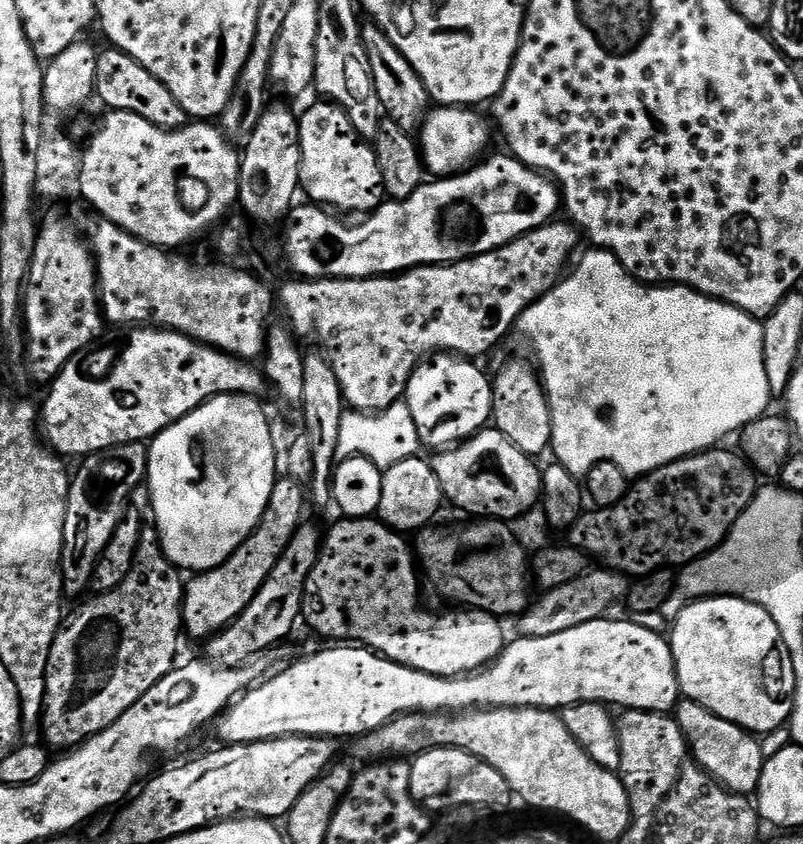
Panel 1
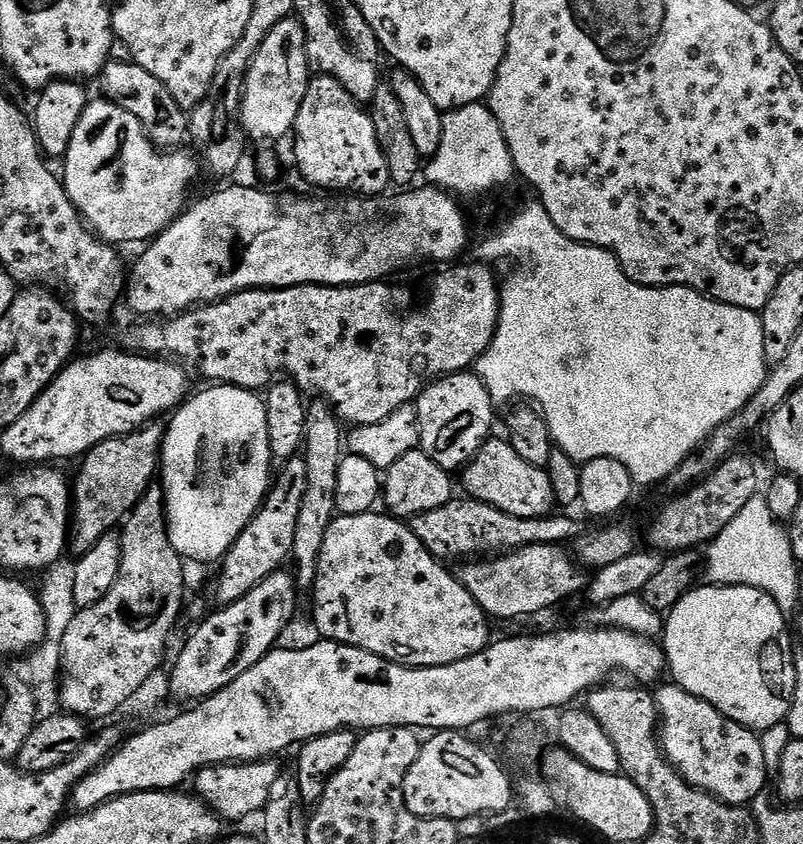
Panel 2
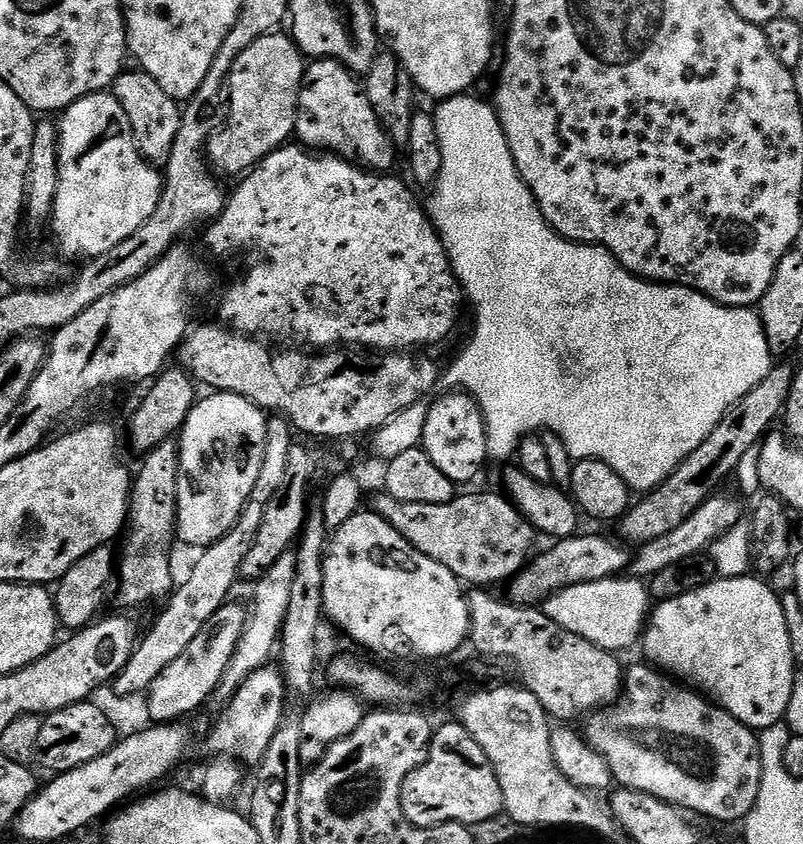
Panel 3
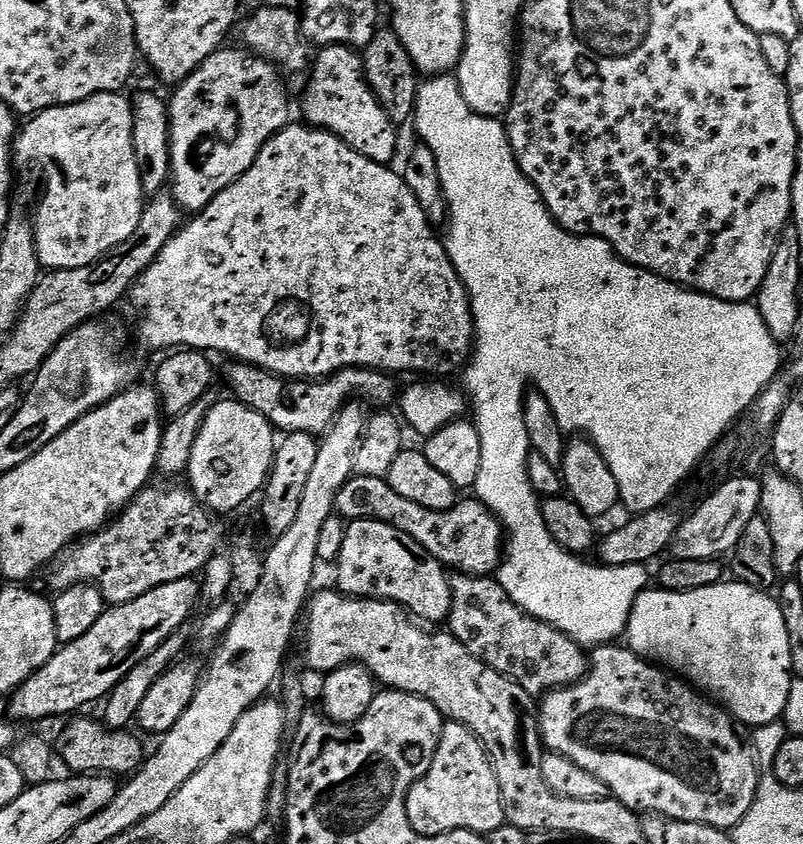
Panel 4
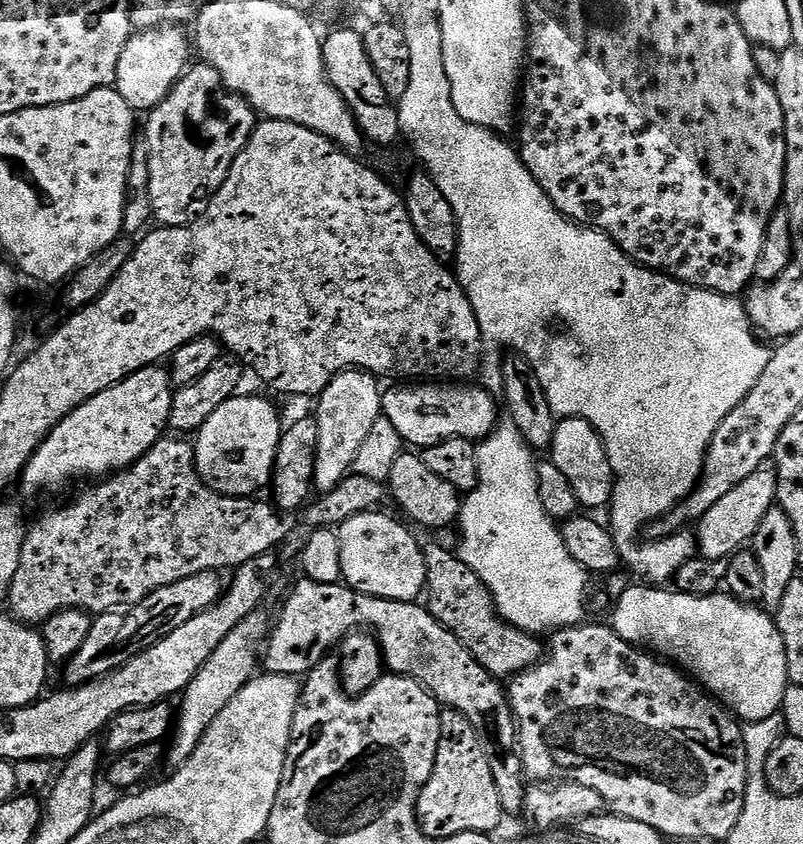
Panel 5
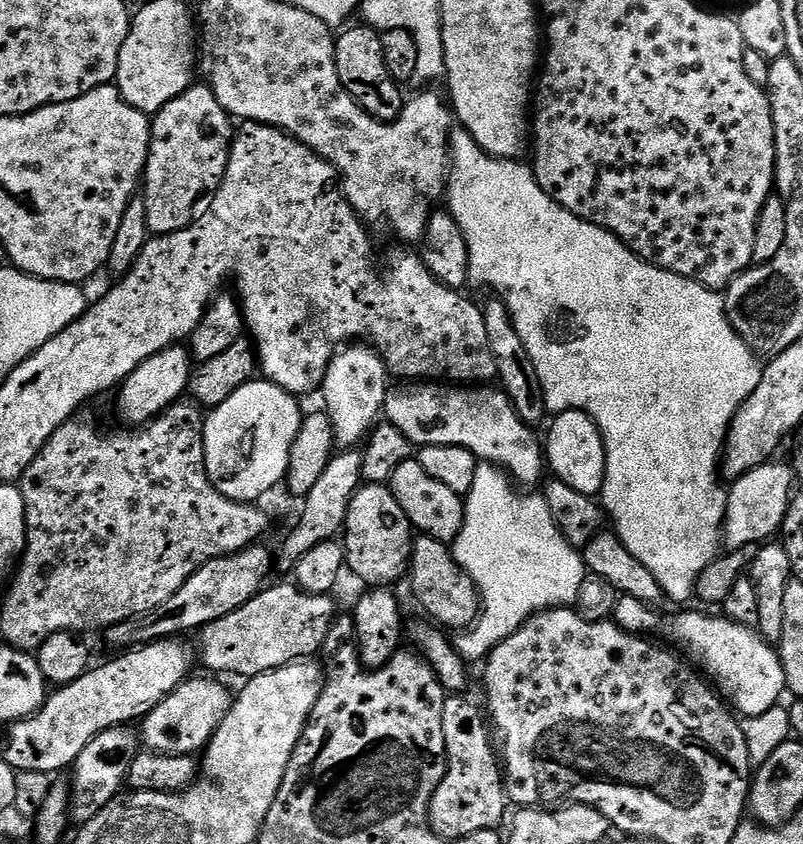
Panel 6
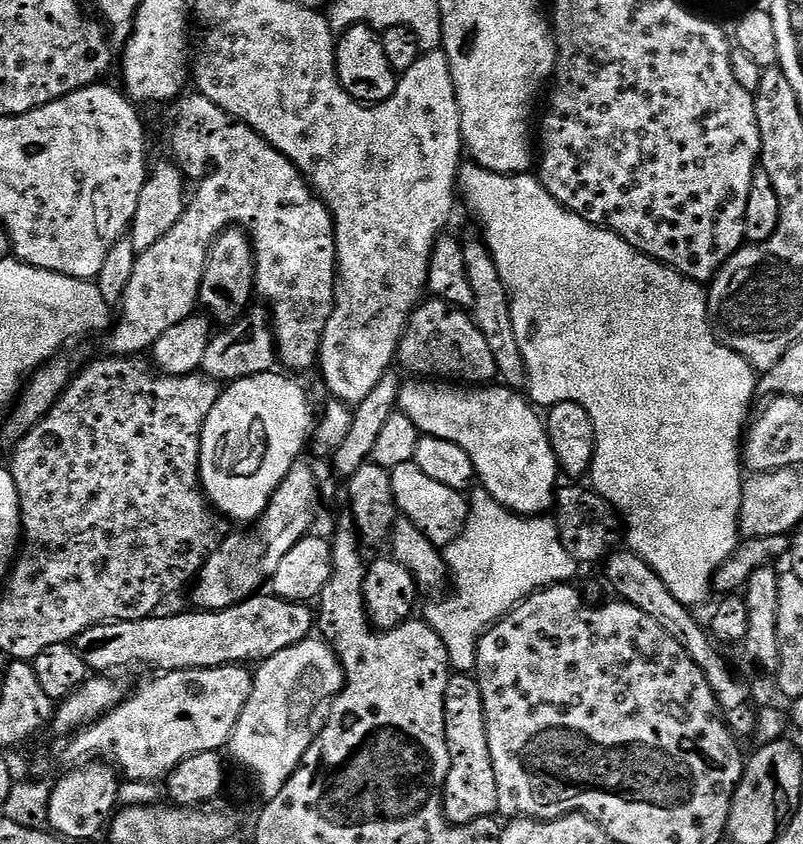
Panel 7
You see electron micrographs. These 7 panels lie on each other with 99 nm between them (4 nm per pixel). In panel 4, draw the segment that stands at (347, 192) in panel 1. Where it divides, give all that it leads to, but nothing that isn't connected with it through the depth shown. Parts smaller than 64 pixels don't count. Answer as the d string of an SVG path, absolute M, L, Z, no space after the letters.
M326 44L315 53L314 59L310 64L310 71L307 73L308 85L304 88L304 116L311 127L325 128L328 132L333 132L338 139L346 142L358 154L370 158L379 164L391 165L392 159L396 156L396 132L397 125L382 110L378 98L372 92L368 85L368 80L364 77L364 58L363 55L355 48L347 48L342 44Z

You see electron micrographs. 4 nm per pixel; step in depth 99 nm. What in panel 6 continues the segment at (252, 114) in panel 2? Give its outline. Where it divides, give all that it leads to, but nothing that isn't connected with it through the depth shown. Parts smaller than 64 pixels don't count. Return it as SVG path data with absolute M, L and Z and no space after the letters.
M196 82L162 106L151 117L150 127L148 161L144 163L142 177L146 226L152 236L165 236L189 228L198 218L196 204L203 205L224 181L234 120L222 102L218 102L214 90L203 82Z

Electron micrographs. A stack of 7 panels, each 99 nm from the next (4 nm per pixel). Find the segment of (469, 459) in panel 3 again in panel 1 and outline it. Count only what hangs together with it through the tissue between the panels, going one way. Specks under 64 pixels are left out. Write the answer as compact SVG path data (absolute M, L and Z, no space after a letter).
M433 354L427 360L420 361L410 374L404 400L409 406L411 417L414 418L414 425L417 426L420 443L425 449L443 450L454 444L461 444L491 421L492 381L489 373L484 373L476 364L479 363L455 354Z

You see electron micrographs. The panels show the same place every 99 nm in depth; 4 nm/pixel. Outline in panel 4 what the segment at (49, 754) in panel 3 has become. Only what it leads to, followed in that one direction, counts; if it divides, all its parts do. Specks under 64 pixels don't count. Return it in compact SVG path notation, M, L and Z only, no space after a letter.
M80 714L75 718L69 719L64 729L60 732L60 737L55 737L54 747L59 752L60 757L66 762L66 766L70 766L70 770L74 774L111 774L116 778L128 778L133 773L139 771L141 764L146 757L143 752L140 736L135 731L107 728L99 719L91 720L90 717L84 716L88 714Z

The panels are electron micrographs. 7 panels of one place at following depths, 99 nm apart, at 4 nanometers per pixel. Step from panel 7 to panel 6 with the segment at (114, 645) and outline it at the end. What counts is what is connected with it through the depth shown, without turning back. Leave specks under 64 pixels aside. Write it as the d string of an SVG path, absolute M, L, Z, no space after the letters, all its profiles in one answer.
M292 582L276 584L273 588L265 587L257 592L254 598L250 598L250 602L226 614L226 618L218 618L199 629L200 656L204 659L205 666L212 671L209 673L233 672L236 676L244 676L243 678L251 678L263 672L281 668L301 658L315 657L319 653L332 621L338 615L338 609L332 598L325 593L304 592Z

